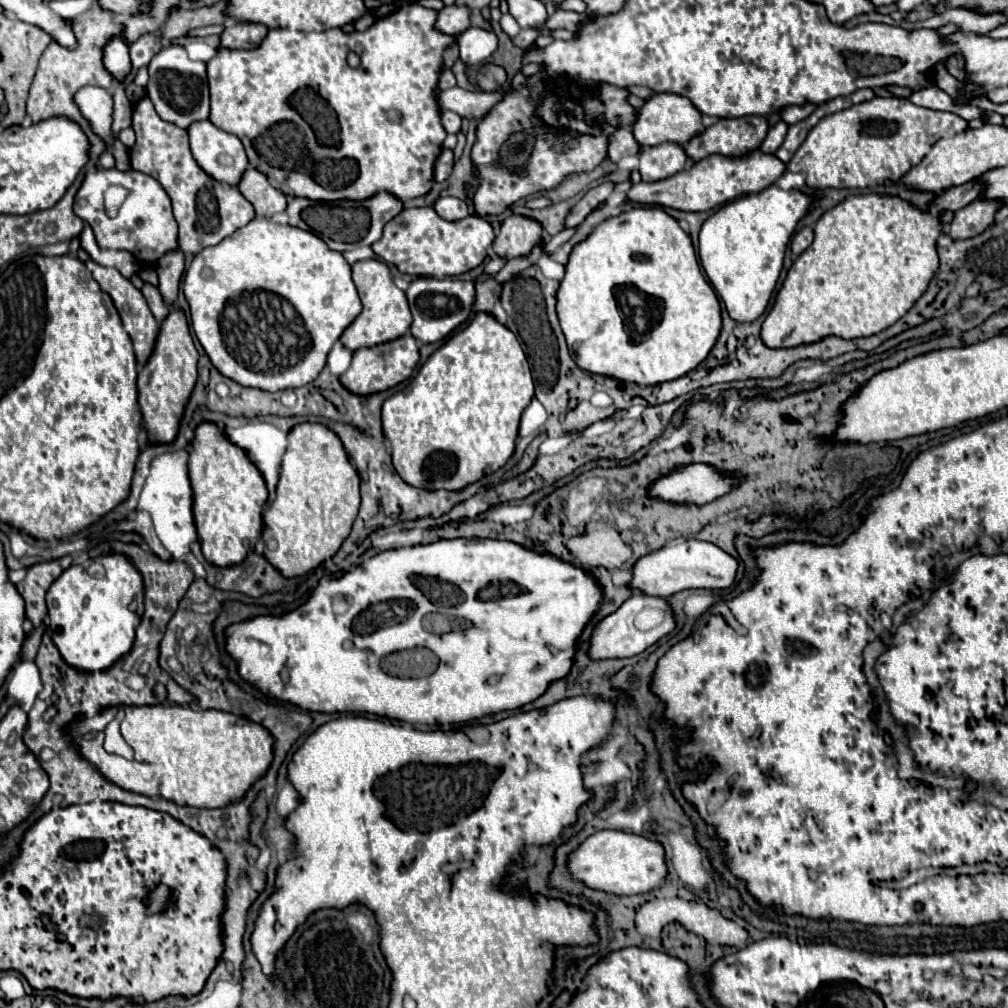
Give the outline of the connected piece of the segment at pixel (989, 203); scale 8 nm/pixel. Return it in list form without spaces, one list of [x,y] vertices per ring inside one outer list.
[[[978,198],[964,206],[964,210],[958,210],[954,220],[950,222],[950,236],[952,238],[972,238],[976,234],[982,234],[988,226],[994,224],[994,216],[1004,206],[1002,200],[988,200]]]

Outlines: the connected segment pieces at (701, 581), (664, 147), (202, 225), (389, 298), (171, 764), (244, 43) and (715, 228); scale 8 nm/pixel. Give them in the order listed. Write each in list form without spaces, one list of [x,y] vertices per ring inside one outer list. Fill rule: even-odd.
[[[676,540],[674,544],[666,544],[660,550],[638,558],[632,566],[632,580],[628,586],[634,592],[666,598],[686,588],[728,588],[734,582],[736,570],[738,562],[718,546],[702,540]]]
[[[664,142],[646,146],[640,154],[640,174],[644,182],[656,182],[680,172],[688,162],[688,154],[680,144]]]
[[[148,96],[134,102],[132,128],[136,132],[136,144],[130,148],[130,168],[156,178],[160,186],[164,186],[178,222],[178,244],[182,252],[198,254],[204,248],[222,242],[254,218],[252,204],[236,186],[224,186],[224,182],[216,182],[212,176],[204,174],[190,152],[186,130],[164,122]]]
[[[378,258],[356,262],[352,266],[352,280],[356,284],[356,290],[358,290],[358,296],[360,296],[364,308],[340,336],[340,342],[346,348],[358,350],[358,348],[376,346],[376,344],[394,340],[408,332],[408,328],[412,324],[408,300],[406,300],[406,294],[392,282],[392,274],[390,274],[390,268],[386,262],[382,262]]]
[[[172,704],[110,706],[92,718],[78,714],[74,722],[66,726],[66,732],[80,748],[80,756],[100,770],[108,782],[128,792],[150,798],[162,796],[178,806],[192,808],[222,808],[242,798],[270,766],[274,744],[266,728],[244,716]],[[116,716],[122,716],[120,734],[134,750],[132,760],[102,750],[102,732]],[[90,730],[96,732],[96,740],[82,738],[82,734]]]
[[[232,22],[220,36],[222,48],[256,48],[262,38],[268,34],[266,26],[248,24],[248,22]]]
[[[770,186],[758,194],[742,196],[742,198],[736,198],[736,200],[724,204],[702,224],[700,242],[698,242],[700,264],[702,264],[708,280],[712,282],[714,290],[720,294],[722,302],[726,304],[730,318],[734,318],[736,322],[754,322],[756,318],[760,318],[764,314],[764,310],[772,298],[772,292],[776,288],[790,236],[794,234],[798,220],[808,212],[810,204],[812,204],[812,200],[798,190],[782,190],[778,186]]]

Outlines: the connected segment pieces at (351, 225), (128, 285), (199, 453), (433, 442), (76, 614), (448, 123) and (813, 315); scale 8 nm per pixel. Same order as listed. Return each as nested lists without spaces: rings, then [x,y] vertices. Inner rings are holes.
[[[376,192],[366,200],[338,200],[338,202],[312,202],[308,198],[290,198],[286,214],[290,218],[290,226],[314,232],[320,236],[330,250],[344,252],[344,244],[354,248],[372,246],[380,240],[384,226],[402,212],[402,200],[396,198],[392,192]]]
[[[88,260],[86,266],[88,266],[88,270],[92,272],[94,280],[100,284],[100,288],[112,296],[114,306],[116,306],[116,310],[118,310],[122,322],[124,322],[124,328],[126,328],[126,332],[130,334],[130,338],[132,338],[132,342],[134,342],[136,360],[138,360],[140,364],[144,364],[144,362],[148,360],[148,356],[152,354],[152,348],[154,348],[154,342],[156,342],[156,334],[158,334],[158,328],[160,328],[160,324],[156,322],[154,314],[152,314],[150,308],[148,308],[148,302],[144,302],[142,292],[140,292],[138,288],[134,288],[134,284],[132,284],[128,278],[124,278],[116,268],[100,266],[100,264],[96,264],[94,260]]]
[[[214,422],[198,424],[190,446],[188,470],[194,492],[194,522],[202,554],[216,566],[240,564],[254,548],[258,532],[262,530],[262,506],[268,500],[264,478],[246,452],[232,444]]]
[[[476,312],[474,318],[468,322],[468,326],[464,326],[458,334],[452,334],[434,354],[430,354],[430,358],[422,364],[418,374],[408,382],[406,390],[400,390],[400,392],[392,394],[390,398],[386,398],[386,402],[382,406],[382,426],[384,426],[384,434],[386,434],[386,438],[390,442],[390,448],[392,448],[392,462],[394,462],[396,472],[400,474],[400,478],[404,482],[408,482],[410,486],[416,486],[416,488],[426,488],[426,490],[438,490],[438,488],[462,490],[464,486],[472,484],[474,480],[482,478],[484,474],[490,474],[490,472],[498,470],[500,466],[506,464],[506,460],[514,452],[514,438],[518,434],[520,414],[530,404],[532,396],[534,396],[534,382],[532,382],[532,374],[530,374],[530,364],[526,360],[524,350],[520,348],[518,338],[504,324],[500,324],[492,314]]]
[[[120,552],[104,554],[98,560],[106,570],[106,574],[102,578],[94,578],[80,564],[74,564],[68,570],[64,570],[60,574],[60,578],[56,578],[56,582],[52,582],[52,586],[46,594],[52,642],[56,644],[62,658],[72,668],[78,668],[84,672],[106,670],[120,656],[124,656],[132,648],[134,632],[136,632],[136,626],[140,624],[140,618],[144,612],[144,584],[142,584],[142,578],[140,578],[140,572],[136,570],[136,566],[132,566],[132,562],[128,562],[128,558],[124,558],[124,554],[120,554]]]
[[[442,110],[440,118],[442,118],[444,130],[450,132],[450,134],[456,134],[462,128],[462,118],[456,112],[452,112],[452,110]]]
[[[856,194],[856,196],[848,196],[844,202],[840,202],[838,206],[834,206],[832,210],[824,212],[820,216],[820,220],[816,222],[814,226],[814,242],[810,248],[804,250],[804,254],[800,254],[796,258],[796,262],[792,264],[790,272],[788,272],[788,278],[784,280],[778,296],[776,296],[776,302],[772,306],[772,312],[766,316],[764,324],[762,324],[762,340],[766,346],[770,348],[780,348],[780,346],[798,346],[798,344],[810,344],[810,342],[816,342],[824,336],[840,336],[840,338],[862,338],[862,336],[872,336],[872,334],[878,334],[882,332],[884,328],[892,326],[898,318],[902,318],[910,308],[912,304],[920,298],[920,294],[924,294],[924,290],[928,288],[928,282],[932,280],[932,276],[936,274],[938,266],[940,266],[940,260],[938,260],[938,252],[936,252],[936,240],[938,236],[942,234],[942,220],[940,216],[944,214],[944,210],[940,210],[938,214],[932,214],[930,210],[920,210],[916,208],[912,202],[900,198],[900,196],[888,196],[888,194]]]

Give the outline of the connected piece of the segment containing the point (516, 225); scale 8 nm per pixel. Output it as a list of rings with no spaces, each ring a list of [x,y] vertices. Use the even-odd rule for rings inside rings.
[[[510,214],[494,238],[494,252],[506,260],[528,254],[536,242],[540,242],[542,226],[534,218]]]

